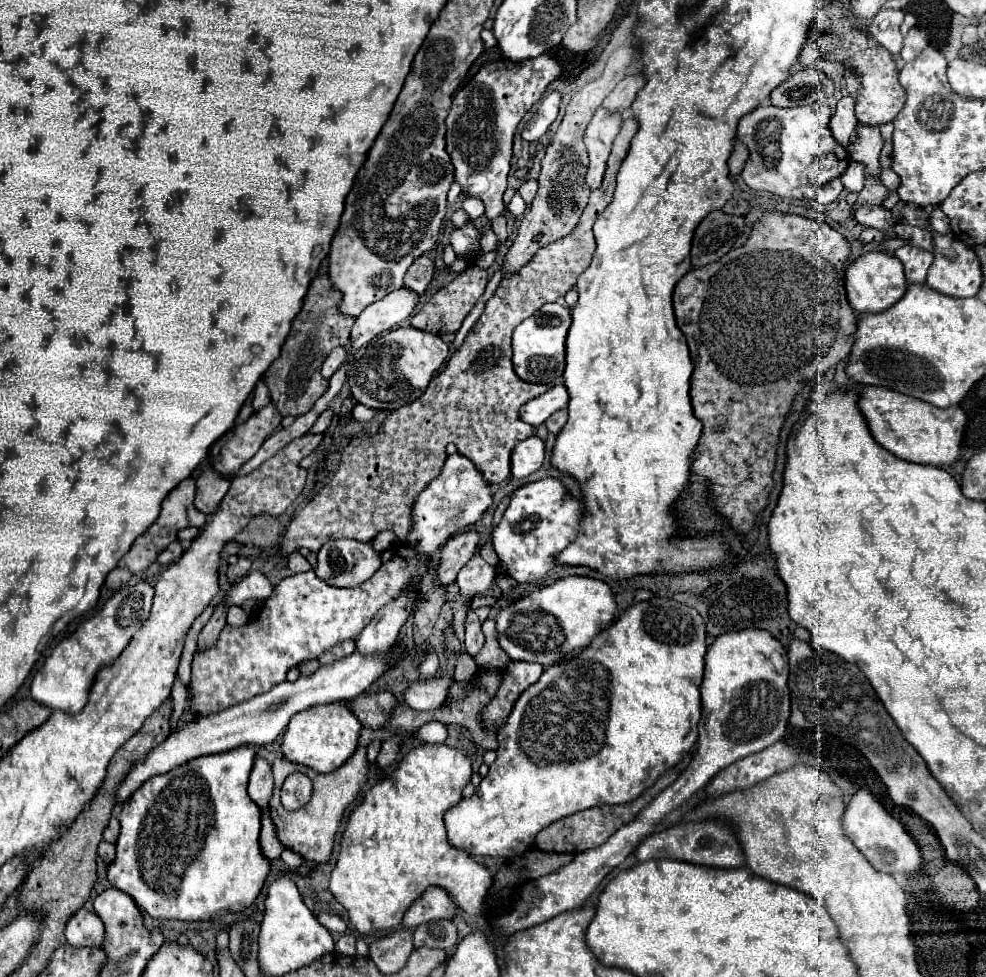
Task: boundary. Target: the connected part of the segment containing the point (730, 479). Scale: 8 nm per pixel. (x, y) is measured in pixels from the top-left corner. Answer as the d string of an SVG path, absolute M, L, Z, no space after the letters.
M766 213L752 229L750 239L746 241L746 245L742 245L736 251L726 253L718 263L710 263L706 267L698 267L692 269L688 275L684 275L680 279L680 283L674 289L674 311L676 311L676 323L680 327L680 331L684 333L688 347L690 347L690 357L694 363L694 373L690 379L690 397L692 397L692 409L694 415L704 423L704 431L702 437L696 445L696 451L692 455L692 463L690 463L690 471L706 477L708 481L708 491L710 491L710 507L728 521L728 525L738 533L738 535L746 535L754 525L756 525L756 517L758 513L762 513L768 505L768 497L774 489L774 467L776 467L776 445L778 445L778 437L780 437L780 429L786 421L786 415L794 403L794 397L798 395L798 391L802 391L806 387L806 383L820 371L834 367L836 363L840 363L852 349L854 343L854 333L856 333L856 315L848 303L846 297L846 267L850 263L850 245L848 241L834 231L830 225L816 221L816 219L806 219L806 217L798 217L798 215L786 215L786 213Z

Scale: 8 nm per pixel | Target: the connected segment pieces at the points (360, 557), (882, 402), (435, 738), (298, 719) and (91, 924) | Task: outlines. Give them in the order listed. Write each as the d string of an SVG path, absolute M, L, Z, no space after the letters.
M336 539L318 551L316 575L334 587L356 587L380 567L380 555L362 541Z
M862 387L858 391L858 409L868 423L872 437L890 453L904 461L944 465L960 455L960 443L966 427L966 413L960 407L938 409L920 399L908 399L902 393L884 387Z
M430 721L430 723L426 723L426 725L422 725L418 731L416 731L416 737L420 739L420 741L424 741L424 743L444 743L444 739L446 739L446 725L444 723L440 723L440 721Z
M336 701L330 705L314 705L296 713L282 737L282 753L286 759L306 765L318 773L330 773L342 767L358 747L362 723L352 715L348 701Z
M80 909L66 923L66 939L72 947L100 947L104 943L106 929L96 913Z

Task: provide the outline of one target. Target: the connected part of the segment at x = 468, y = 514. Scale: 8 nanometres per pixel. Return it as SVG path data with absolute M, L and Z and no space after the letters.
M460 453L448 455L442 473L418 495L414 503L414 527L406 543L414 545L418 553L434 555L440 543L444 543L452 533L480 521L482 513L492 505L492 493L478 469L470 459Z

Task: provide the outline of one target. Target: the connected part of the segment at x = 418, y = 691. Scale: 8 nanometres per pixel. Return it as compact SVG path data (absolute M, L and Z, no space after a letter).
M428 679L428 681L412 683L404 693L406 705L416 711L440 709L448 695L450 685L452 685L450 679Z

